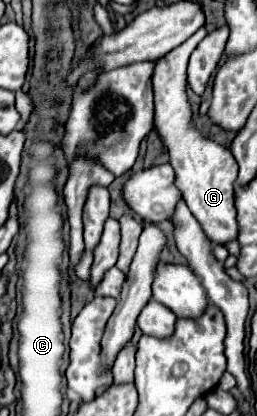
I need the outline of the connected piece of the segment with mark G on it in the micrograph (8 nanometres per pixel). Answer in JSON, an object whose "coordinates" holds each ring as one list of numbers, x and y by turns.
{"coordinates":[[200,28,190,40,168,52,152,76,156,112,154,122,162,136,164,146,170,152,170,164,176,174,176,188,182,192,190,212,200,222,202,230,214,244,228,244,238,236,236,208,234,208,234,182,238,176,238,164,232,152,212,140,206,140,200,130,194,126,190,104,186,98,186,66,192,50,206,36,206,28]]}

